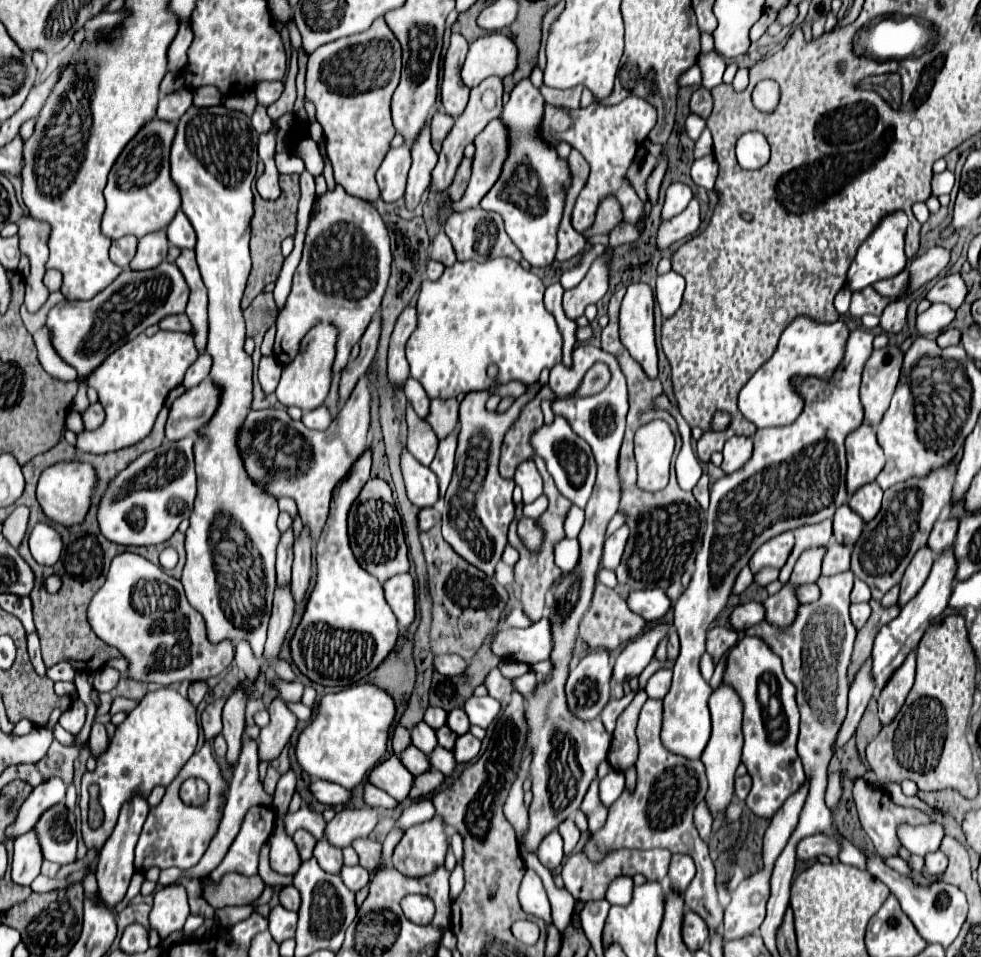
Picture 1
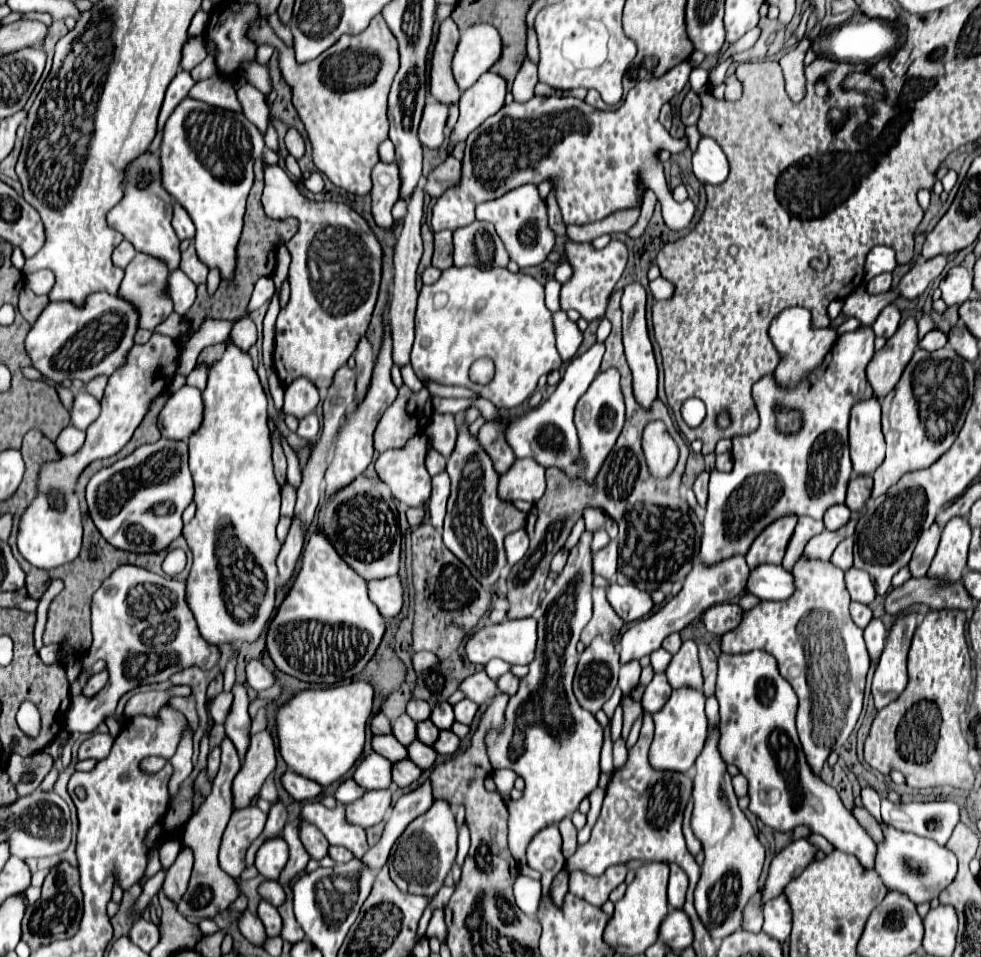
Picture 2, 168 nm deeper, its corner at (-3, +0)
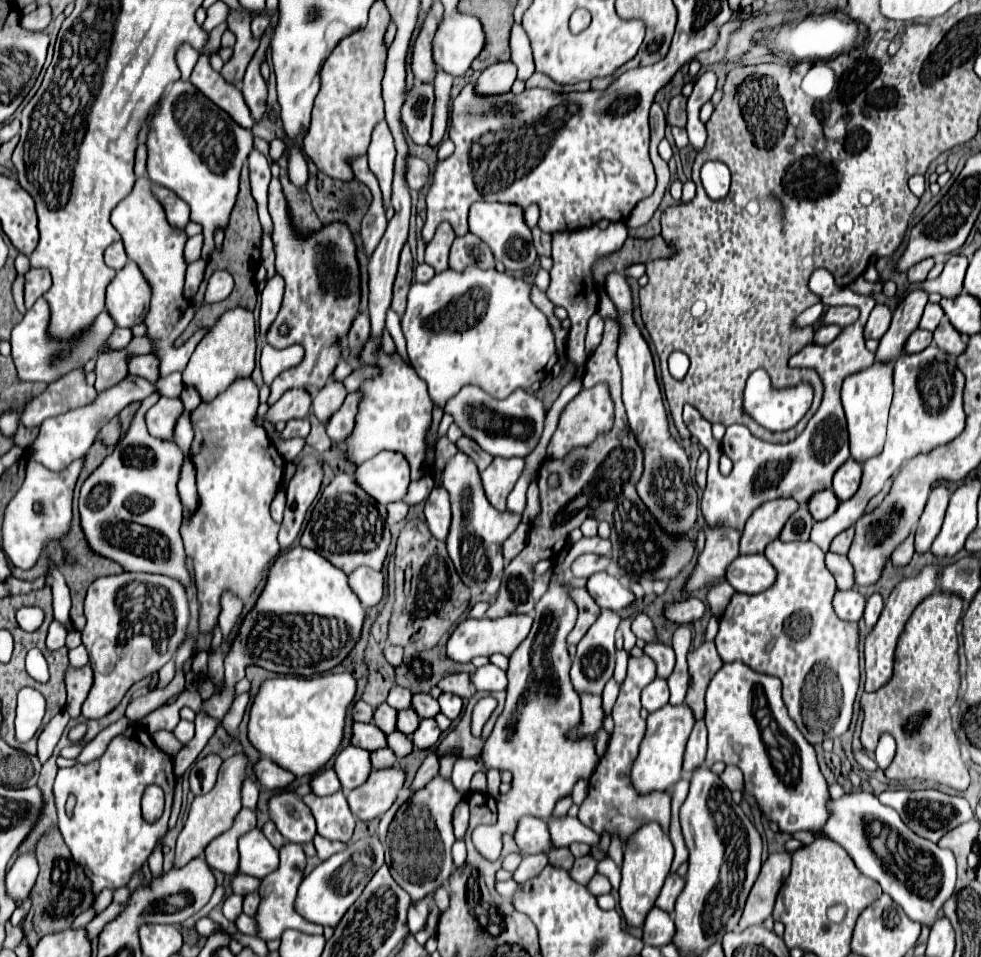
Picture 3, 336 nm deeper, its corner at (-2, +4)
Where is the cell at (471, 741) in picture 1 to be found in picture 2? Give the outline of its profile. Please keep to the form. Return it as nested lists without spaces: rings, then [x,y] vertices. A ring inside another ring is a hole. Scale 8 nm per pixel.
[[[441,730],[441,736],[437,738],[437,742],[433,742],[433,748],[441,756],[451,756],[459,748],[459,738],[451,730]]]

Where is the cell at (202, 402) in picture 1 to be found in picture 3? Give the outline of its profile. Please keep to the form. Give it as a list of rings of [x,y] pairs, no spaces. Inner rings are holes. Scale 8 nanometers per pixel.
[[[160,398],[148,412],[146,412],[146,426],[148,432],[156,438],[170,440],[176,428],[178,418],[184,412],[184,402],[180,398]]]

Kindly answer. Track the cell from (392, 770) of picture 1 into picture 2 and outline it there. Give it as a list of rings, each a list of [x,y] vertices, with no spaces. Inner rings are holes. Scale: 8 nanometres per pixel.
[[[375,752],[369,756],[363,756],[355,770],[353,770],[353,780],[365,788],[365,790],[381,790],[389,788],[393,784],[391,780],[391,762]]]

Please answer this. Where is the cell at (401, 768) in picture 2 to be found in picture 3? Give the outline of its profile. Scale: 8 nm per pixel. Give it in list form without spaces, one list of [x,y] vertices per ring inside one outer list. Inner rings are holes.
[[[382,748],[382,750],[376,750],[370,754],[372,758],[372,766],[374,768],[394,768],[398,764],[396,756],[392,754],[390,748]]]

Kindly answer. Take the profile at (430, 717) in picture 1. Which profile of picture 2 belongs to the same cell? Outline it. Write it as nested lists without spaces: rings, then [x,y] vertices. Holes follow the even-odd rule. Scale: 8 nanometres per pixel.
[[[411,698],[407,702],[407,714],[415,720],[415,722],[421,722],[421,720],[427,720],[429,714],[431,714],[431,706],[427,702],[421,702],[421,700],[415,700]]]

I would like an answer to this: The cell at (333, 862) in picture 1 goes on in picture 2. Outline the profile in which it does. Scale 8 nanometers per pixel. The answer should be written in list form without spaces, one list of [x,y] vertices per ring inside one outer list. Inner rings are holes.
[[[299,818],[297,828],[299,828],[299,838],[301,838],[301,842],[303,842],[303,846],[305,846],[305,850],[309,852],[311,858],[321,860],[323,856],[327,856],[329,842],[313,824],[309,824],[303,818]]]

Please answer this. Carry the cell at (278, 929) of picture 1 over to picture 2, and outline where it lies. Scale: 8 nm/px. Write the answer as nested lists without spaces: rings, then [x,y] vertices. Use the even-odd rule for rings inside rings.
[[[261,900],[259,906],[257,906],[257,916],[259,916],[259,920],[263,922],[267,936],[279,936],[281,916],[279,916],[279,912],[277,912],[275,906],[271,906],[269,902]]]

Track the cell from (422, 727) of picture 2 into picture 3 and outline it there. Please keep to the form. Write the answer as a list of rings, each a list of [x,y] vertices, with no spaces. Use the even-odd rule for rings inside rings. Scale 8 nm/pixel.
[[[400,710],[398,712],[398,730],[406,736],[412,736],[420,726],[420,716],[414,710]]]

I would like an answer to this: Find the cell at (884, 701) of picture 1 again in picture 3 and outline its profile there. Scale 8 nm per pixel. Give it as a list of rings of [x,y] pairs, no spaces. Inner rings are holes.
[[[926,566],[918,576],[902,580],[894,588],[894,592],[890,594],[890,598],[888,598],[888,602],[886,602],[882,614],[880,614],[880,622],[866,636],[866,644],[864,644],[864,654],[866,654],[866,692],[876,692],[876,690],[880,690],[880,686],[890,682],[890,678],[894,674],[894,652],[896,652],[898,638],[900,638],[906,622],[910,620],[914,608],[936,590],[936,574],[938,572],[940,572],[940,568]]]

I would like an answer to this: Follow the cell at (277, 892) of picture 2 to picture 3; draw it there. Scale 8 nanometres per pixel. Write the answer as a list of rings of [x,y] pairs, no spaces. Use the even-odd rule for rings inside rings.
[[[236,874],[236,878],[232,880],[232,890],[234,894],[250,894],[250,892],[258,892],[260,890],[260,880],[248,874]]]

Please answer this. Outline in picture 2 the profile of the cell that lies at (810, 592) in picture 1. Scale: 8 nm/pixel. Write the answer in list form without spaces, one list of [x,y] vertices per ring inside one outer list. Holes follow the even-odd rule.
[[[761,564],[751,570],[745,590],[759,600],[785,600],[793,594],[793,576],[775,564]]]

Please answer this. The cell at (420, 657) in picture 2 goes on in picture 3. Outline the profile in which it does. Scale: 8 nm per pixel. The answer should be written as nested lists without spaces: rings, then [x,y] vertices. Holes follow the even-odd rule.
[[[386,646],[384,656],[386,656],[386,660],[388,660],[392,666],[398,666],[398,664],[404,662],[404,648],[400,648],[400,646]]]

